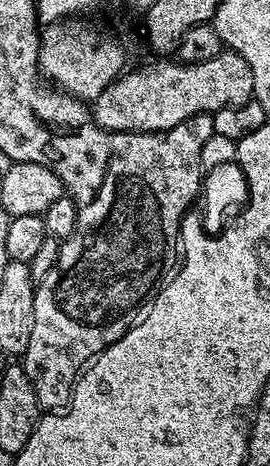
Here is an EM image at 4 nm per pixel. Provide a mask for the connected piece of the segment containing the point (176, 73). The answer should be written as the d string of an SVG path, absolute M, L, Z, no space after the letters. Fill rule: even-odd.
M220 51L213 59L180 63L178 60L163 59L160 65L147 65L144 69L124 72L112 81L109 88L101 91L93 102L93 120L101 129L110 133L164 133L166 129L185 123L193 115L210 113L214 115L225 107L241 107L241 103L253 100L253 71L241 55L230 51Z

